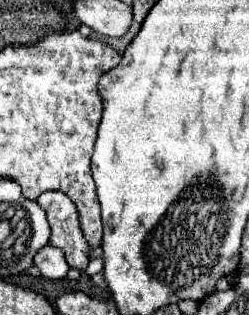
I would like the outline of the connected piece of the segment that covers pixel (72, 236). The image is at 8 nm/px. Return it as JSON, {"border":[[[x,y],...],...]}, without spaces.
{"border":[[[46,191],[42,193],[42,197],[36,199],[36,203],[46,211],[52,229],[50,245],[60,247],[64,251],[70,267],[86,269],[90,259],[90,245],[84,239],[76,205],[62,191]]]}

